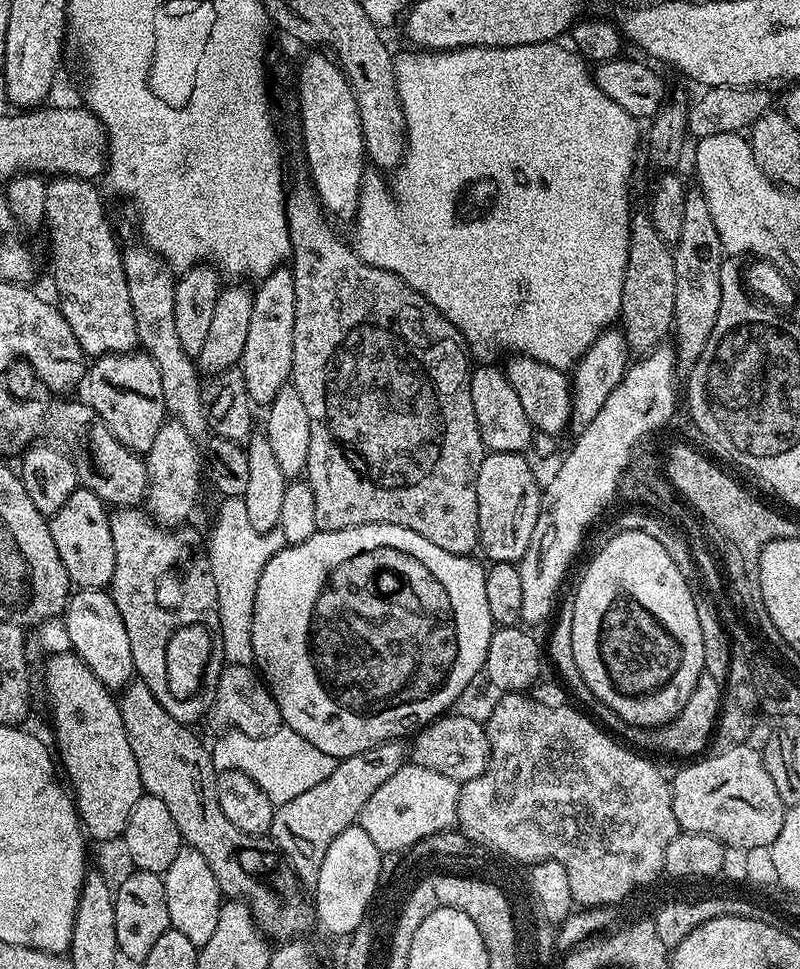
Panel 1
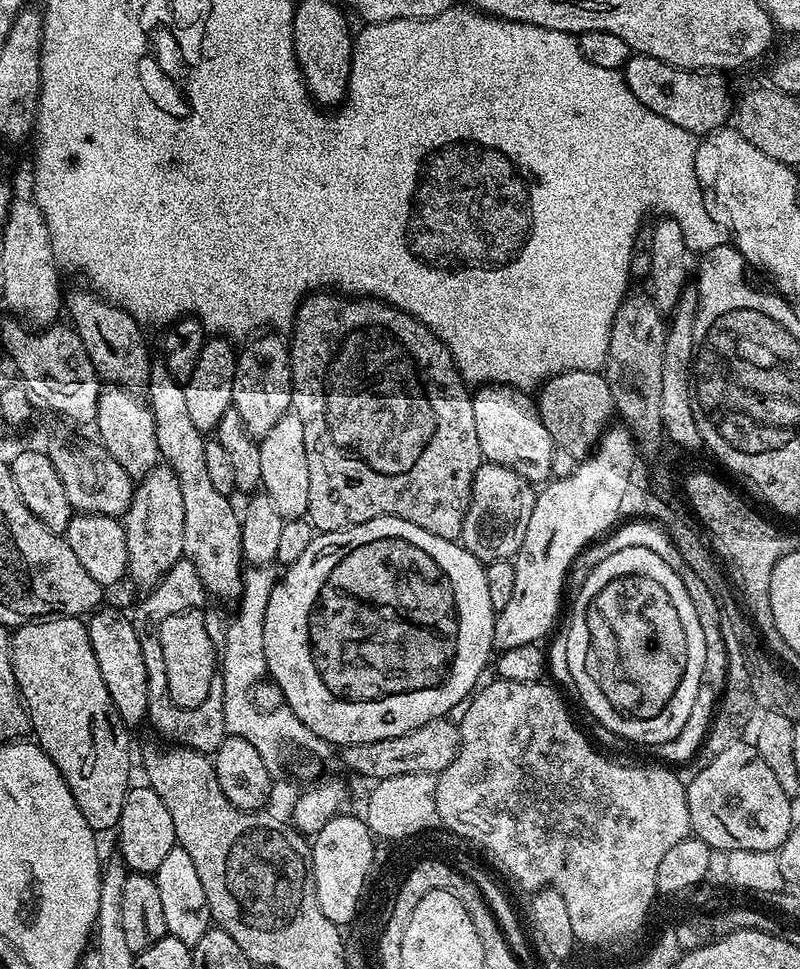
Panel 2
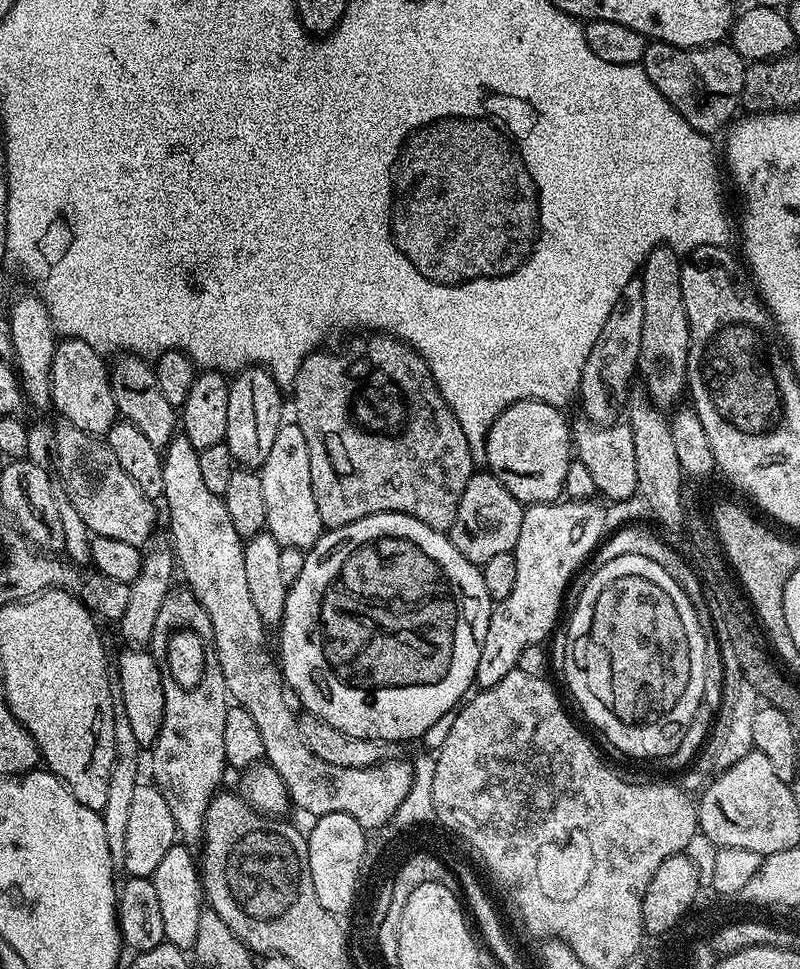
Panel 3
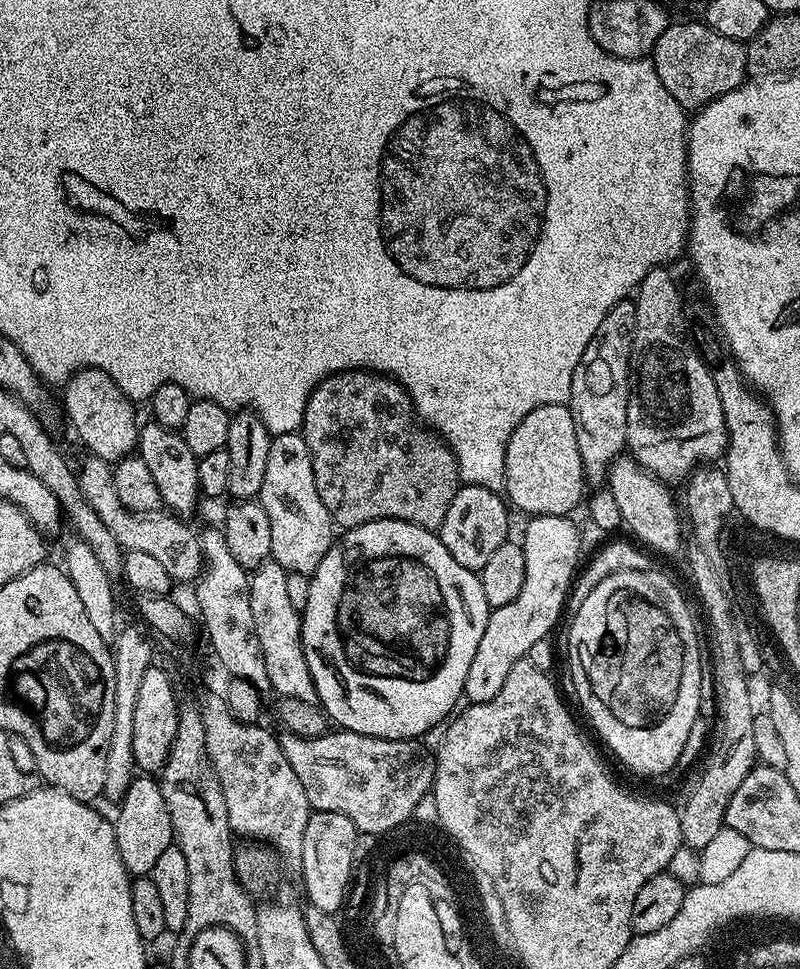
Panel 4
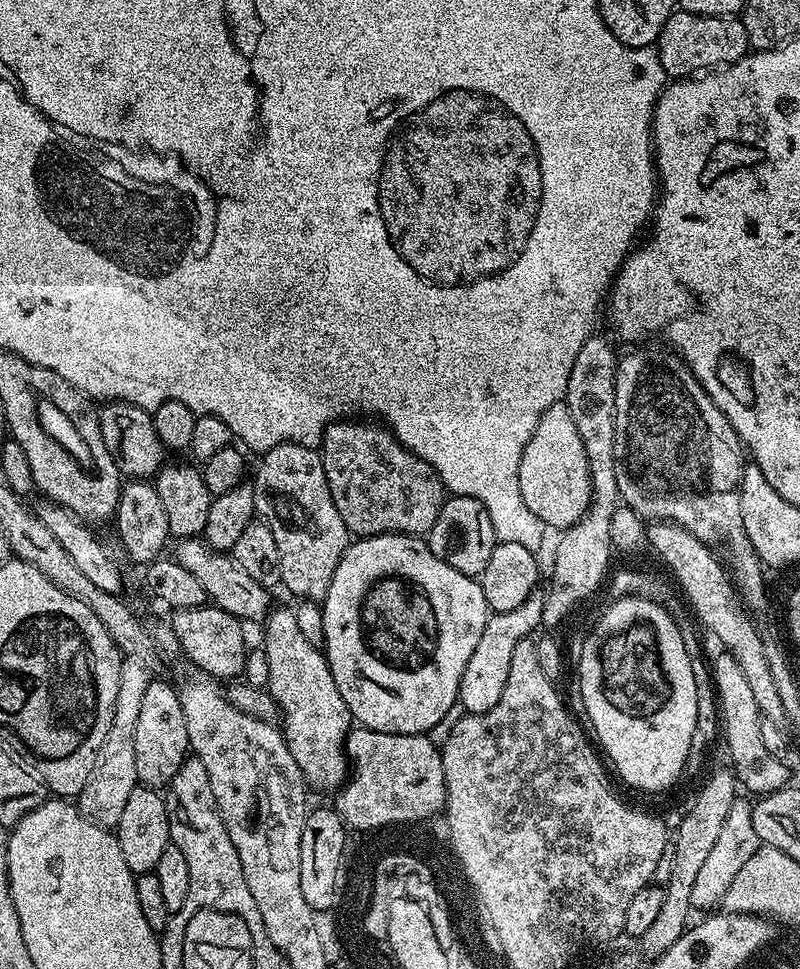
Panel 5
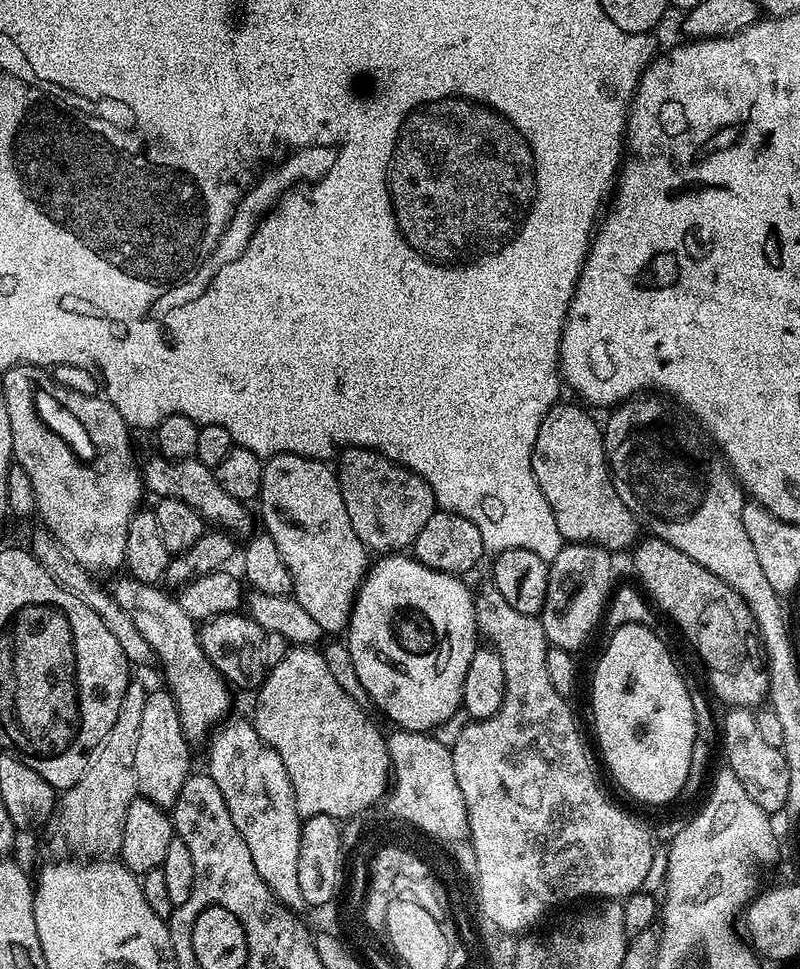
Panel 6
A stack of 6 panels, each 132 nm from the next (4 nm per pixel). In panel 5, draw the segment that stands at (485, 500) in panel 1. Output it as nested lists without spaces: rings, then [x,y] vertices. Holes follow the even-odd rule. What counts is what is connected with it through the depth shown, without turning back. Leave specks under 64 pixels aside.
[[[449,495],[442,510],[438,510],[438,519],[430,526],[426,539],[430,550],[438,554],[446,566],[454,566],[454,570],[473,578],[479,578],[486,570],[486,562],[490,562],[490,554],[494,554],[494,546],[498,543],[490,514],[482,502],[469,496],[453,495]]]

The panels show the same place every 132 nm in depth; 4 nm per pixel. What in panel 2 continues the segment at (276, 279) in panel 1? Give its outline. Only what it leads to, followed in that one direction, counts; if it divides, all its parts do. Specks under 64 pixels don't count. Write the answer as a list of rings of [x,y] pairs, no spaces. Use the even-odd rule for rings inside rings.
[[[257,335],[239,349],[236,358],[232,406],[246,422],[248,433],[257,438],[270,434],[274,422],[281,420],[292,406],[292,357],[285,337],[283,340],[280,336],[283,335]]]

